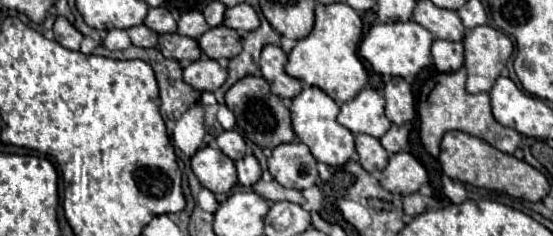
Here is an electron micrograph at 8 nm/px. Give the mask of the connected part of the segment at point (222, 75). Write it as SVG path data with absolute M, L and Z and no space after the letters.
M201 56L183 70L183 80L199 92L215 92L227 78L227 70L217 60Z

